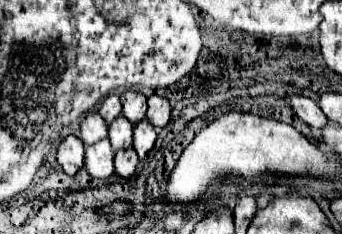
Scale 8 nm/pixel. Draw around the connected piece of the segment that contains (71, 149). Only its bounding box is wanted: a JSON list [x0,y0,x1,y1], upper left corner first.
[57,136,83,176]

